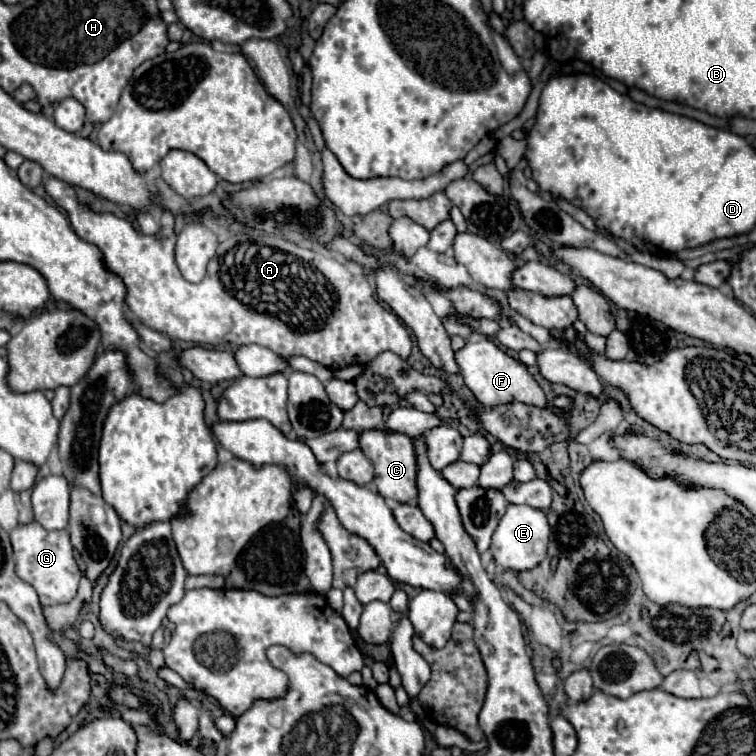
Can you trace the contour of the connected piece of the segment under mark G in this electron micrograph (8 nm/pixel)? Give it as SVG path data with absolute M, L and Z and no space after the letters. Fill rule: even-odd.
M33 521L29 525L19 525L11 533L11 545L17 557L17 575L25 583L35 587L43 607L69 603L75 597L81 579L81 569L75 561L75 553L73 553L73 545L69 543L67 529L47 531L37 521Z

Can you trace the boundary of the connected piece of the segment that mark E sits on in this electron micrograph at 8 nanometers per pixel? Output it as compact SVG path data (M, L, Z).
M509 505L497 525L497 531L493 533L493 541L491 541L493 559L505 571L515 571L515 573L529 571L545 559L549 535L551 535L551 527L543 511L537 511L529 505Z

